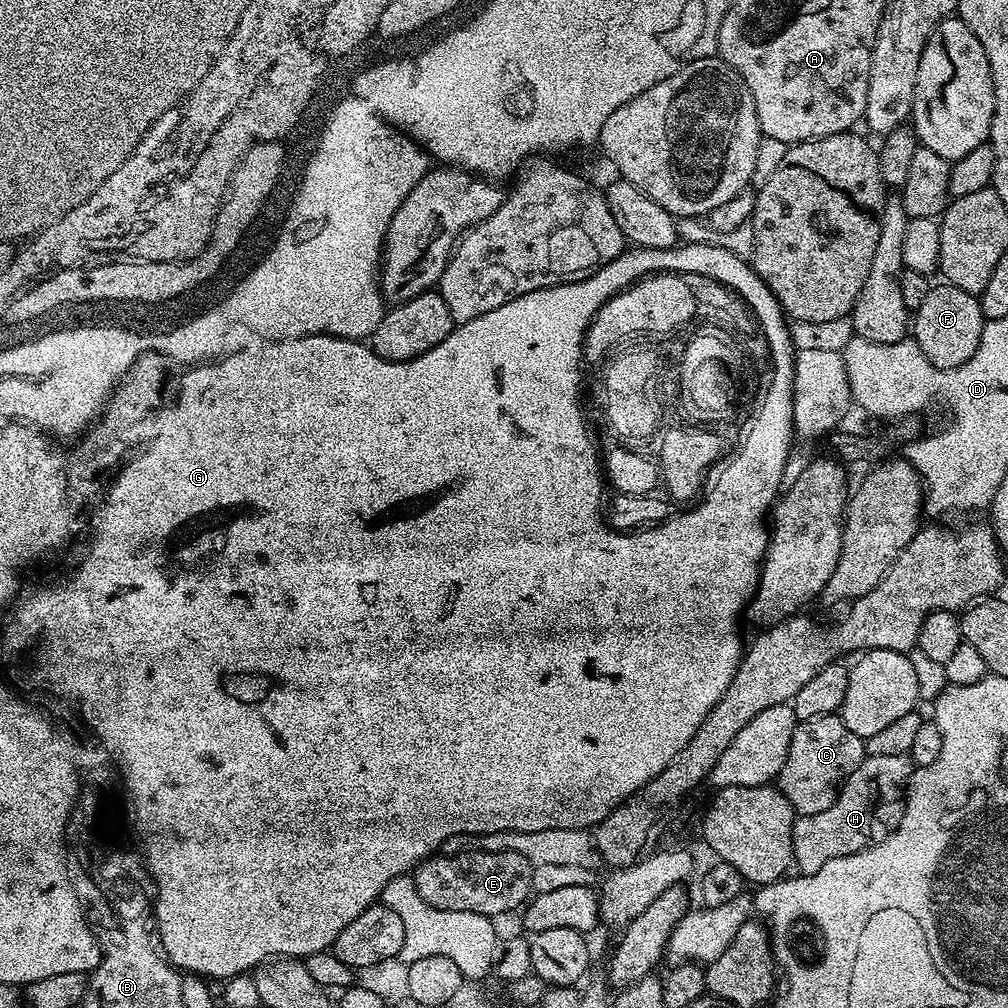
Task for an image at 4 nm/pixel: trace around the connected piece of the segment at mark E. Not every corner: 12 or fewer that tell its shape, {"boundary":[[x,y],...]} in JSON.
{"boundary":[[521,852],[433,854],[411,873],[443,912],[496,918],[528,903]]}

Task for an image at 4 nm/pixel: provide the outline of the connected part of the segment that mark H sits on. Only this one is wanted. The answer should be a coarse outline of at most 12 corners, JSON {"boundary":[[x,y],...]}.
{"boundary":[[865,755],[830,810],[796,816],[809,876],[880,844],[900,823],[909,755]]}

